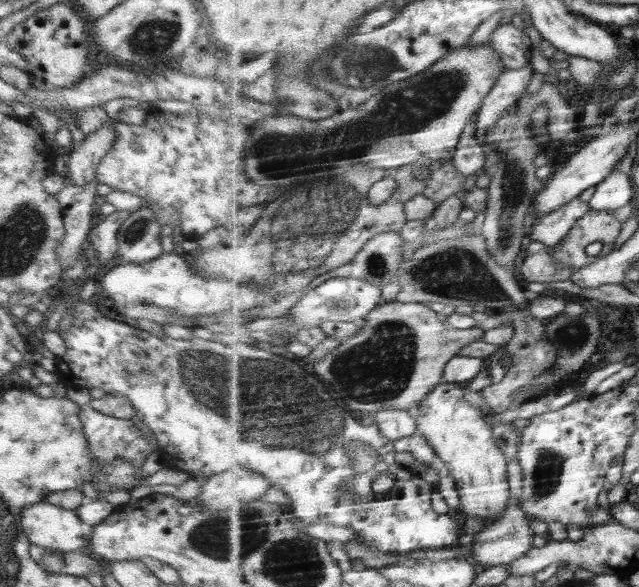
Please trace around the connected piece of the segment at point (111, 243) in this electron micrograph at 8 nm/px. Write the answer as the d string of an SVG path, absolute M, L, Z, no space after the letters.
M116 210L106 215L106 219L102 219L101 223L89 231L87 239L90 247L97 251L99 260L104 261L104 264L111 263L110 259L114 259L118 229L130 214L132 214L130 211Z

